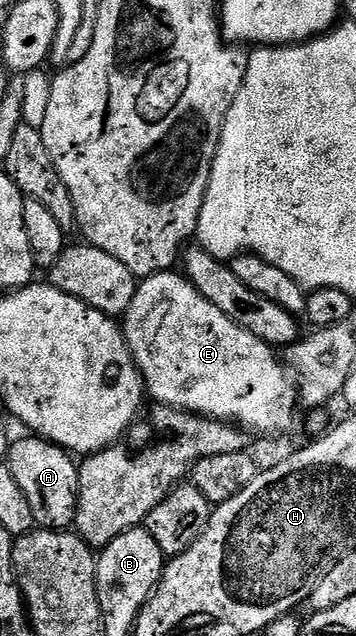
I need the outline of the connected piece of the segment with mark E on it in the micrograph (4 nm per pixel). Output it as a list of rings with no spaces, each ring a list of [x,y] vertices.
[[[165,271],[143,278],[137,284],[134,299],[124,313],[122,328],[132,358],[136,360],[136,367],[144,378],[147,396],[151,400],[153,397],[157,406],[231,423],[260,437],[276,437],[295,427],[298,385],[286,372],[281,358],[280,361],[276,358],[277,350],[250,335],[250,331],[238,327],[234,319],[226,319],[226,315],[222,315],[222,311],[218,311],[218,307],[207,301],[179,272]]]

